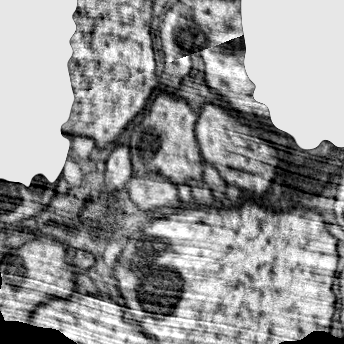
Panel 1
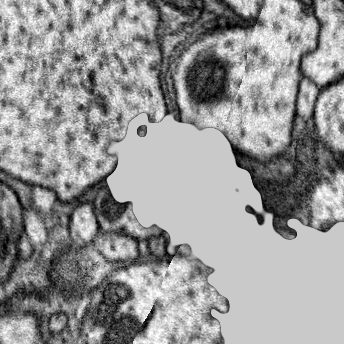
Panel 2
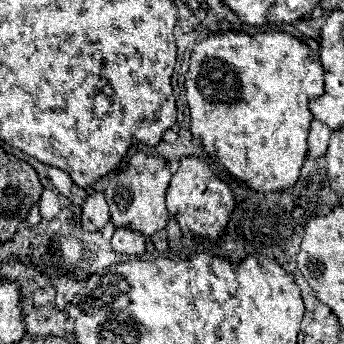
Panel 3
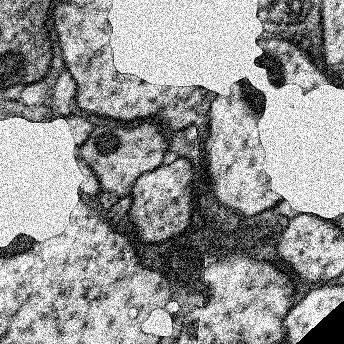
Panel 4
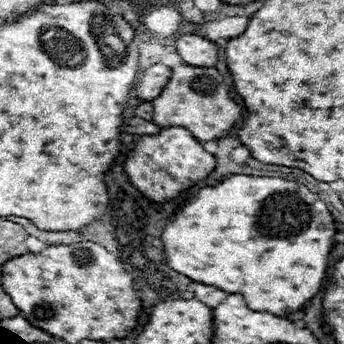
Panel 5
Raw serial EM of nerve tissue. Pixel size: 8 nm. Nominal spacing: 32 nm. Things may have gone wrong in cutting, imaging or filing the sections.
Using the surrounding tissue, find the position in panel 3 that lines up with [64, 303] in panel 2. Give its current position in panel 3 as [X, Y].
[57, 278]

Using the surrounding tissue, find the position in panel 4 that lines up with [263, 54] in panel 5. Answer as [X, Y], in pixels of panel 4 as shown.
[106, 81]

